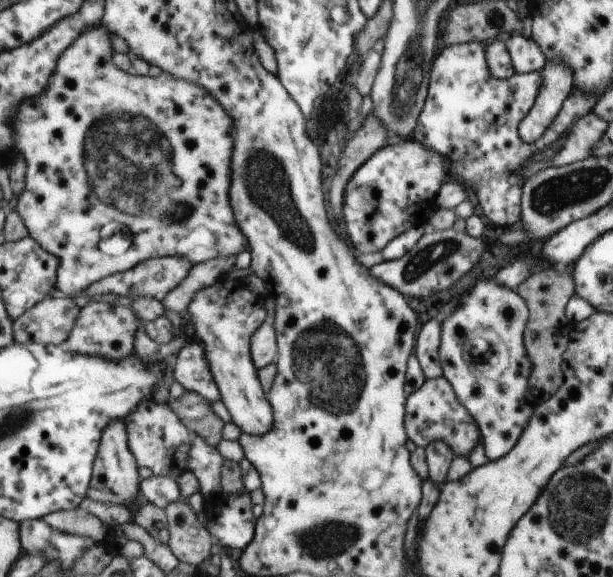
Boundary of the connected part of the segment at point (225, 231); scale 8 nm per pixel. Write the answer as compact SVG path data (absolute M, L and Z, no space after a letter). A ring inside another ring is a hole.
M95 26L87 30L80 40L62 57L56 76L52 78L50 88L35 101L26 103L17 118L17 142L26 156L29 170L27 171L27 188L19 198L18 210L30 230L30 236L40 242L45 250L59 256L61 268L58 272L58 289L60 293L73 298L83 296L93 284L99 284L110 276L130 271L142 262L163 257L185 257L196 265L215 260L216 258L237 258L241 251L246 250L247 238L239 230L235 222L235 212L231 208L230 190L234 173L231 172L231 160L235 150L235 120L227 114L226 109L205 88L189 80L179 79L168 73L158 78L134 75L119 68L114 62L115 50L112 48L111 33L108 29ZM93 192L101 198L97 204L91 202ZM113 221L127 224L133 229L135 244L120 257L107 255L101 246L102 230Z

